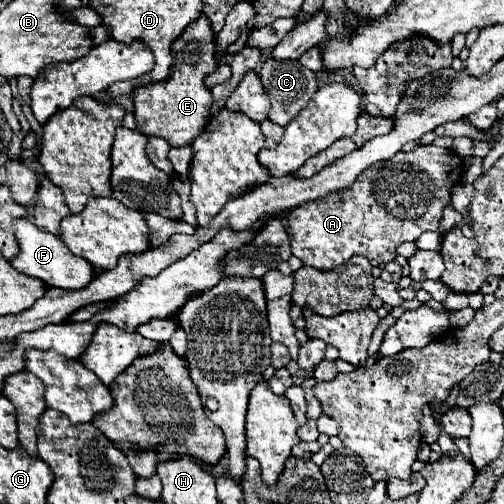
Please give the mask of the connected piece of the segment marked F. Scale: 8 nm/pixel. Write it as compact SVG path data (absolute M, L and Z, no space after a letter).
M15 219L13 227L15 227L15 237L17 237L19 249L21 249L21 253L11 261L11 265L17 271L37 277L49 287L61 287L61 289L81 289L81 287L85 287L85 283L93 281L93 277L95 277L93 265L89 261L73 255L59 237L37 229L29 219Z

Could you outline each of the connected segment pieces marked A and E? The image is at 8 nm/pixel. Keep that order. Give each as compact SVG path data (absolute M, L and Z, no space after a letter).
M419 145L413 151L399 151L387 161L367 167L353 185L335 191L317 203L305 203L287 215L291 227L291 249L293 255L303 261L303 265L315 269L333 269L353 255L363 255L371 265L385 265L395 261L397 245L405 241L417 241L423 231L439 231L443 219L443 209L451 205L451 189L461 181L463 159L451 151L435 145Z
M205 15L189 23L189 27L171 45L171 55L173 55L171 75L165 81L137 87L133 91L133 103L135 103L137 127L143 135L157 135L167 139L169 145L181 147L193 143L193 139L205 129L209 109L213 105L213 95L205 87L203 79L217 67L215 33Z

